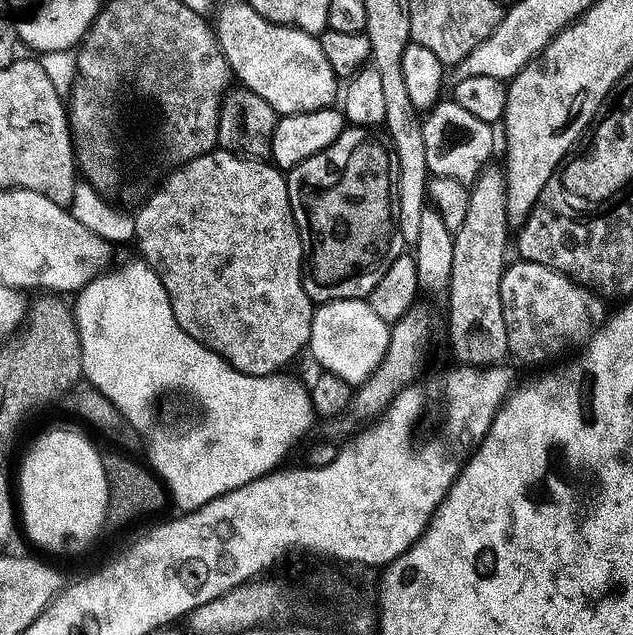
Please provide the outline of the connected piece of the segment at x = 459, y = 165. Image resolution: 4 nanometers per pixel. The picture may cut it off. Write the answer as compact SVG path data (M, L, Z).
M456 100L445 101L437 104L422 122L424 133L429 138L428 169L434 178L451 178L471 187L479 176L478 171L488 164L494 128L480 121L476 115L469 114Z

